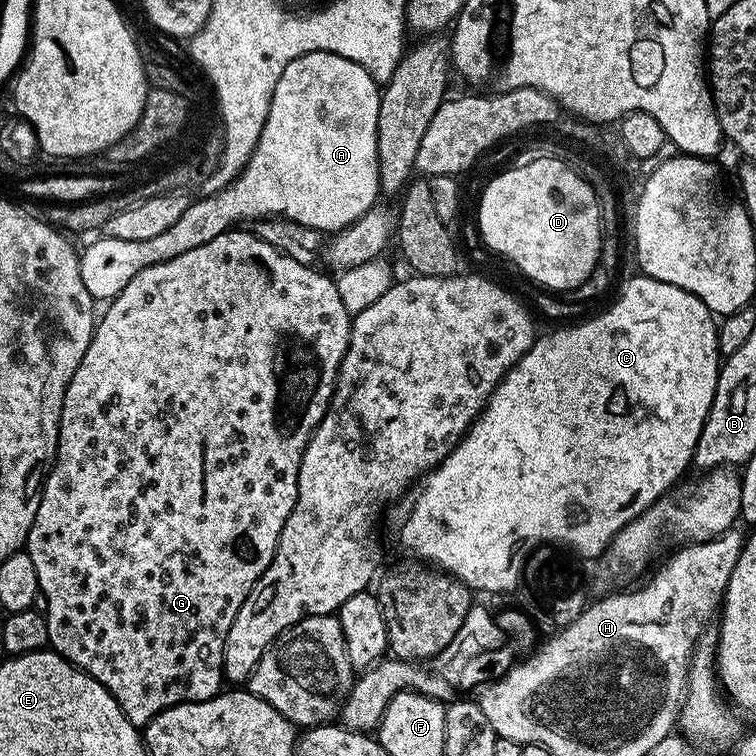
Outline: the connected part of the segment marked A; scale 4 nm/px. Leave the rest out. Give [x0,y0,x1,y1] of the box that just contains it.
[80,50,381,302]

